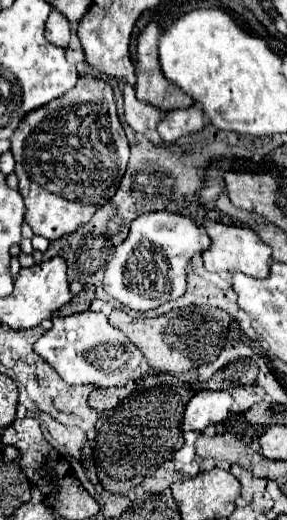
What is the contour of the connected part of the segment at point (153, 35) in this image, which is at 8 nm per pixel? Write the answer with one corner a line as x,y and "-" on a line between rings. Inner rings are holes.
151,21
145,31
137,39
137,99
149,101
151,105
159,107
161,111
171,111
171,109
183,109
193,103
193,99
179,91
177,85
167,81
167,77
161,71
159,65
159,25
157,21

